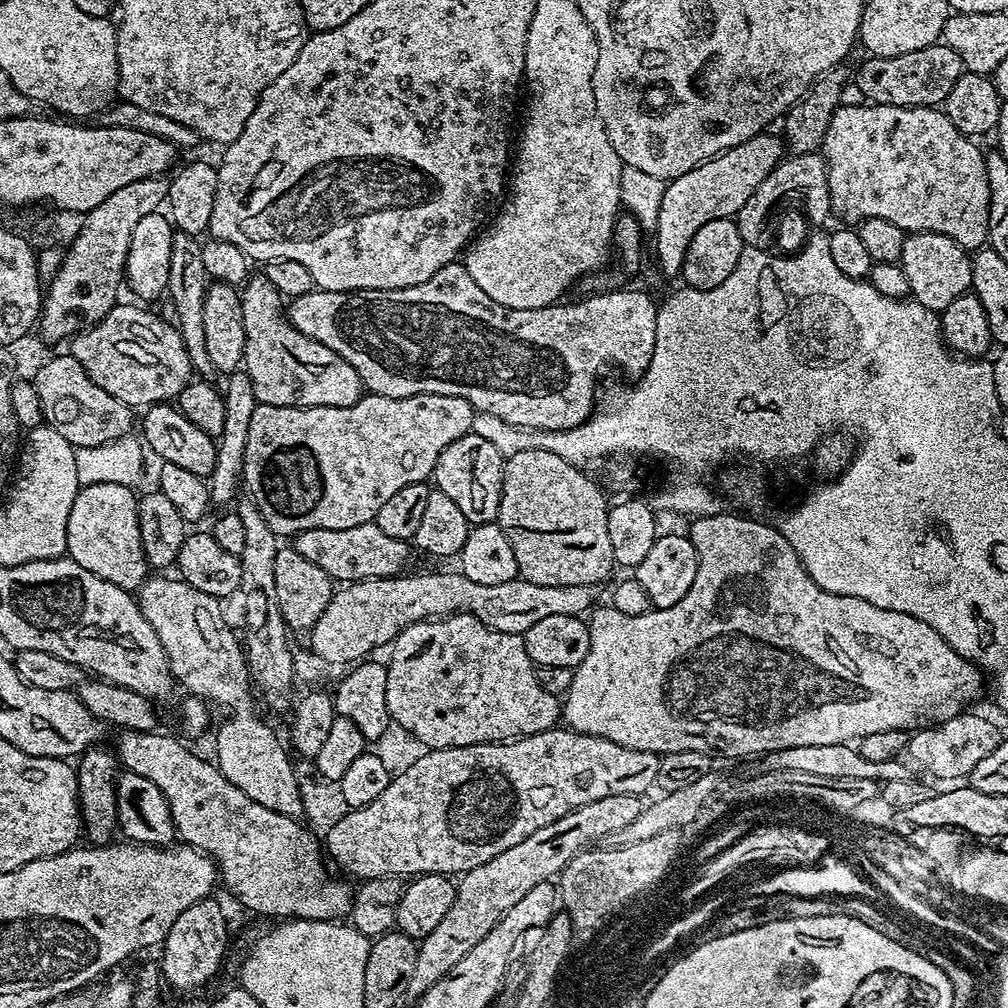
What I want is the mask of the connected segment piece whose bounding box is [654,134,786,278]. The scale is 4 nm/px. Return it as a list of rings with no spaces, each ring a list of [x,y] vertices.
[[[768,135],[750,138],[665,183],[654,237],[656,260],[666,275],[679,277],[686,250],[690,246],[690,238],[694,238],[694,234],[702,230],[706,222],[735,217],[736,212],[746,206],[746,198],[750,198],[750,194],[754,194],[754,190],[762,186],[762,178],[766,178],[766,174],[770,174],[770,170],[780,164],[786,152],[785,141],[779,135]]]

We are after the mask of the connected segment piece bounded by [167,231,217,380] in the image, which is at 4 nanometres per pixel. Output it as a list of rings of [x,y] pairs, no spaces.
[[[175,231],[170,250],[170,278],[168,279],[168,298],[171,298],[176,312],[176,327],[180,331],[193,371],[201,379],[213,379],[217,375],[216,367],[206,349],[206,334],[203,329],[203,311],[207,292],[208,275],[205,272],[202,255],[202,242],[185,232]]]

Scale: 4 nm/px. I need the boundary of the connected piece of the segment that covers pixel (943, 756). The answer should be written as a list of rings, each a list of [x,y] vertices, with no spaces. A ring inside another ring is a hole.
[[[965,710],[941,724],[915,729],[908,737],[906,756],[913,765],[916,763],[922,771],[929,772],[933,781],[960,782],[963,781],[960,780],[963,776],[964,779],[971,777],[974,766],[978,766],[982,758],[987,758],[994,754],[994,750],[998,750],[1001,739],[1002,733],[994,721],[987,720],[984,716],[975,716],[972,710]]]

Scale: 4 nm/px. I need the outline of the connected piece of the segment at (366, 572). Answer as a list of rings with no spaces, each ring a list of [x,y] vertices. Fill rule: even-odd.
[[[375,522],[350,526],[346,530],[306,530],[294,538],[294,547],[302,558],[326,570],[336,582],[380,580],[383,576],[399,576],[408,564],[409,541],[390,538],[378,530]]]

